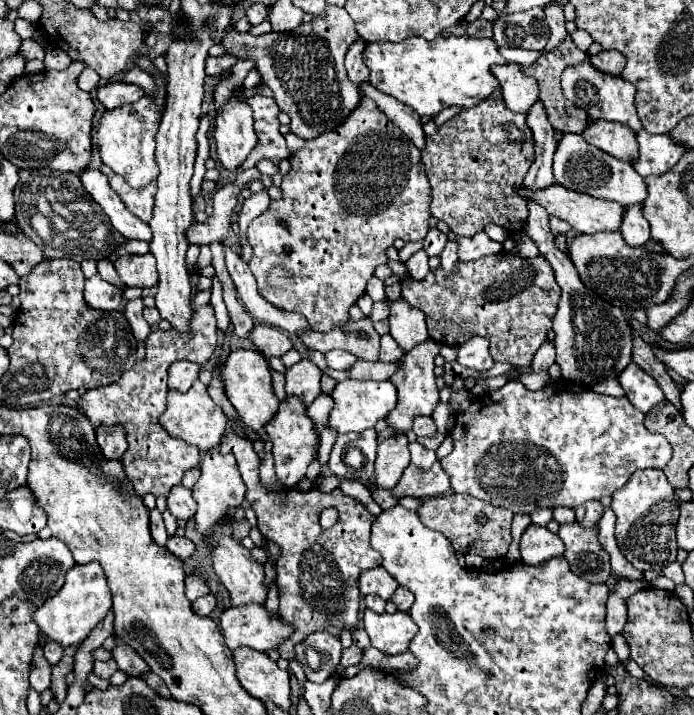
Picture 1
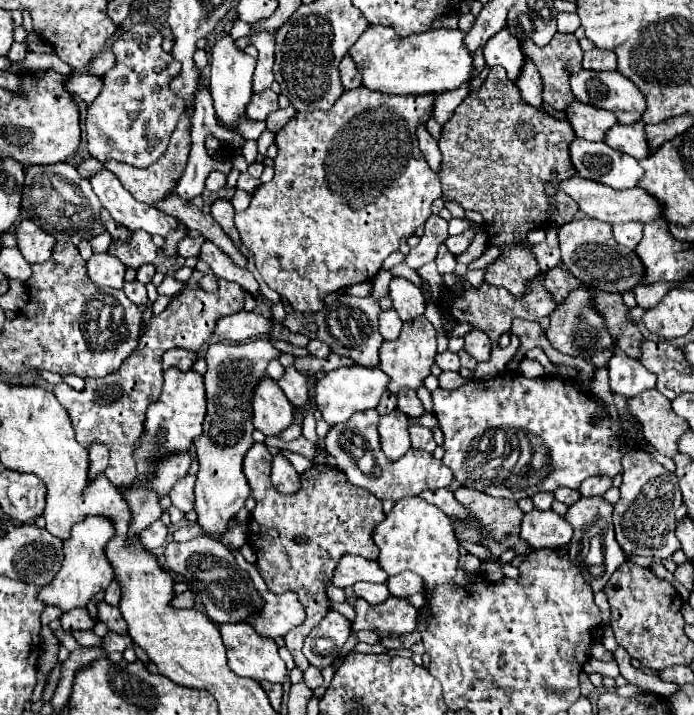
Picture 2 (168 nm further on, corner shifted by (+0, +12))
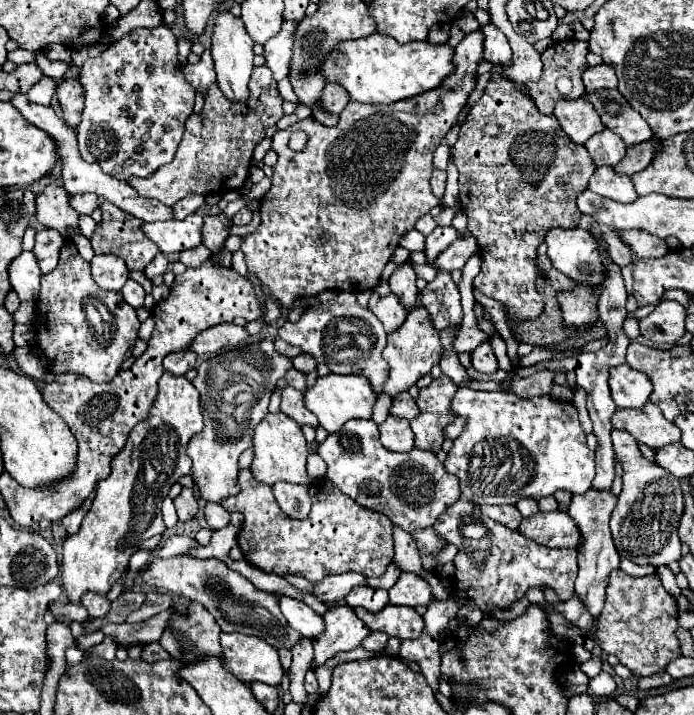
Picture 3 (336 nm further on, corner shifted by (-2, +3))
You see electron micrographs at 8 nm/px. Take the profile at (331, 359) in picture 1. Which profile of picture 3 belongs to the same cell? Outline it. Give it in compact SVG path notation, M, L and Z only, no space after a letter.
M301 353L301 355L297 355L297 357L293 359L293 369L301 371L301 373L309 373L309 371L313 371L315 367L317 367L317 363L313 361L313 357L309 357L309 355L305 355L305 353Z

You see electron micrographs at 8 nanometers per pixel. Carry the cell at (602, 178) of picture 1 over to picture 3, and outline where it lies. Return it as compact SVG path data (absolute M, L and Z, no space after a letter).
M599 167L595 175L591 175L589 179L589 189L601 197L607 197L619 203L631 203L637 199L631 177L617 175L613 167Z

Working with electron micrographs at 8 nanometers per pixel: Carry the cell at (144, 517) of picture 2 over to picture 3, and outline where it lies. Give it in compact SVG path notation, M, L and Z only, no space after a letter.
M163 373L159 393L145 421L129 433L127 445L111 461L111 473L97 483L95 499L81 529L63 541L63 589L71 603L79 603L87 591L107 593L121 577L141 541L161 535L167 527L161 515L161 501L179 477L191 473L191 457L185 449L189 439L203 429L199 393L185 377Z

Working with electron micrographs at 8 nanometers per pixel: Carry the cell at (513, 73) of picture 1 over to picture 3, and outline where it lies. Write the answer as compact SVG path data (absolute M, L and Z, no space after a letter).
M493 23L483 25L479 31L483 33L483 57L493 65L509 65L511 47L507 43L507 37Z

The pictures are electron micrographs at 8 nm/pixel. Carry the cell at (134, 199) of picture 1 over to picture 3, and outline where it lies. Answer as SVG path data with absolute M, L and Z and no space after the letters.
M267 65L253 67L249 81L249 101L225 103L225 97L217 83L211 83L205 95L201 113L191 113L185 123L185 135L177 147L171 163L159 167L151 177L131 177L127 183L141 195L157 199L167 207L173 207L189 193L211 195L225 193L229 189L241 189L249 177L251 157L257 143L265 139L265 131L283 117L283 97Z

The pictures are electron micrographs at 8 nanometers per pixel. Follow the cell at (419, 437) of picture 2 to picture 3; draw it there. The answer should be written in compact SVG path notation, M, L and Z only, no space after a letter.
M441 375L439 379L433 379L425 389L419 389L417 405L421 413L411 421L417 449L441 449L445 441L445 427L455 419L451 413L451 399L455 391L457 385L447 375Z

